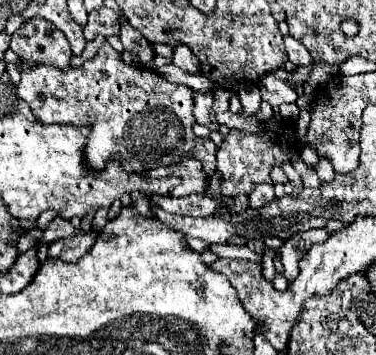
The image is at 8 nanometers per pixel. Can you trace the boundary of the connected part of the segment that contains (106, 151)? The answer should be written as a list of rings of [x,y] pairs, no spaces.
[[[108,43],[100,47],[94,59],[86,61],[78,69],[60,71],[54,67],[38,65],[34,69],[22,71],[22,81],[18,85],[20,97],[30,105],[34,117],[44,123],[62,123],[62,125],[74,125],[74,127],[90,127],[88,143],[84,147],[84,167],[88,171],[102,171],[108,161],[118,161],[124,171],[130,173],[144,173],[148,169],[176,163],[184,157],[194,157],[202,161],[206,177],[210,179],[216,169],[216,145],[212,139],[202,139],[192,133],[194,115],[192,115],[192,89],[184,85],[168,83],[164,77],[160,77],[156,71],[136,65],[128,67],[120,61],[120,53],[114,51]]]

